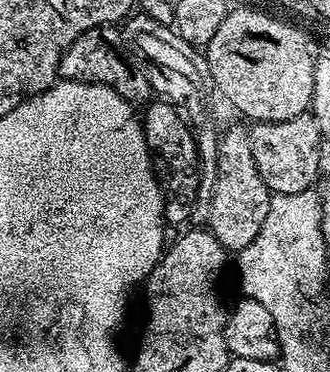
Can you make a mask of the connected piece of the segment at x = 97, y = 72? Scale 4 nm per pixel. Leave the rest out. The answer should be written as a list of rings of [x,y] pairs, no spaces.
[[[117,25],[88,28],[88,32],[76,36],[76,40],[72,40],[72,44],[64,52],[58,65],[58,77],[68,82],[91,82],[107,86],[117,92],[125,102],[138,108],[145,107],[152,98],[152,78],[147,67],[137,57],[134,59],[130,55],[129,49],[131,50],[131,47],[123,31]]]

